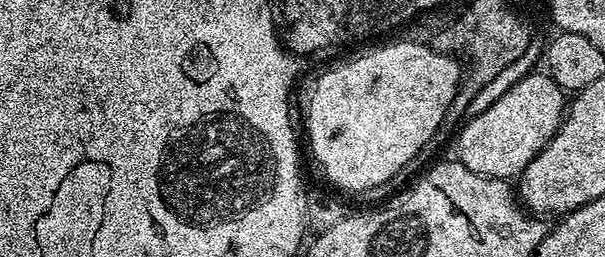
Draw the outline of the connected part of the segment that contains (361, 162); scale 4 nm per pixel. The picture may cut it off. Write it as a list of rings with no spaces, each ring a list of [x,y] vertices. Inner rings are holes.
[[[391,41],[388,45],[379,45],[376,49],[371,49],[368,53],[363,53],[360,57],[355,57],[352,61],[347,61],[344,65],[335,65],[332,69],[327,69],[315,81],[315,86],[311,89],[311,98],[307,101],[307,141],[311,144],[311,153],[315,156],[317,164],[323,168],[323,173],[339,189],[348,189],[355,195],[362,195],[367,189],[377,187],[393,175],[404,172],[407,164],[422,151],[431,145],[433,135],[438,129],[443,127],[443,120],[452,112],[451,104],[456,104],[459,87],[461,84],[461,68],[454,56],[450,53],[439,53],[432,49],[430,44],[418,45],[415,41]]]

